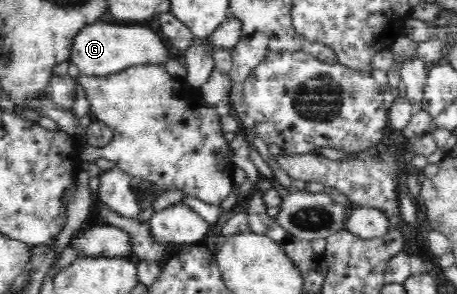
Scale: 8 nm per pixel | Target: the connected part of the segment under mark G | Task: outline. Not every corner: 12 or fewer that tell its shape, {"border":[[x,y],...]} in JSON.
{"border":[[145,24],[87,26],[71,62],[88,76],[165,68],[175,56]]}

